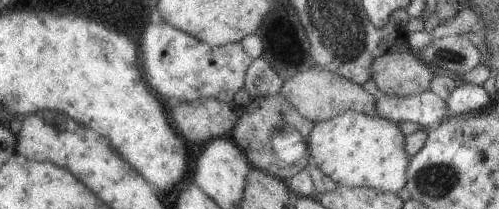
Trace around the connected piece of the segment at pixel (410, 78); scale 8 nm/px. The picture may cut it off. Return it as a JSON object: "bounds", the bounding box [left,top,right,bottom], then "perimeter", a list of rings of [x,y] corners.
{"bounds":[372,50,436,97],"perimeter":[[[413,50],[384,54],[372,64],[372,79],[379,92],[398,97],[429,91],[436,73]]]}

